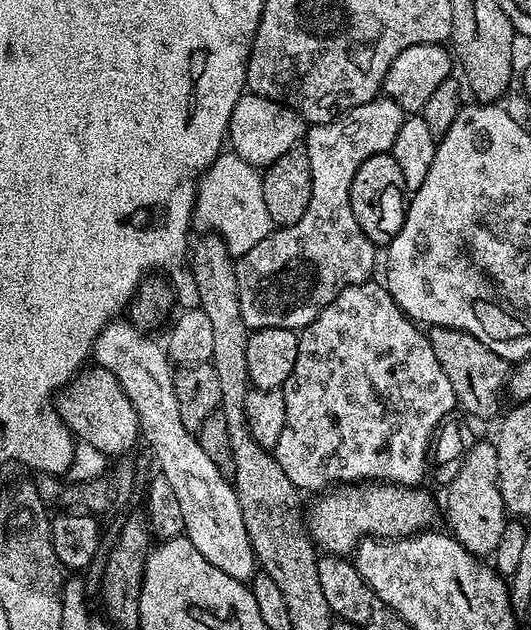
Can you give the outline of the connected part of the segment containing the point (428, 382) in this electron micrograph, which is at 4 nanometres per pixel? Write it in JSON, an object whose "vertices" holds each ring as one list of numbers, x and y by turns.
{"vertices":[[368,279,361,285,348,285,338,295,337,299,333,299,333,303,329,303,317,315,317,319,313,319,313,323,309,323,303,329,298,330,299,342,297,343,297,363,293,363,293,371,289,375,289,379,283,384,283,398,285,399,285,427,281,427,281,439,277,439,274,447,275,458,281,467,281,471,285,471,285,475,289,475,289,483,293,483,295,488,300,491,306,489,319,489,315,491,323,491,328,487,338,486,340,483,386,483,388,485,410,485,412,487,419,487,424,484,423,476,428,476,429,473,429,442,434,438,436,429,443,424,448,415,456,412,457,402,453,395,453,386,449,383,449,378,445,375,444,369,441,368,441,363,437,363,437,355,433,355,433,347,429,343,427,333,416,322,412,321,407,314,401,311,401,307,391,297,391,292,387,289,386,284,379,283,374,285,374,280]]}

